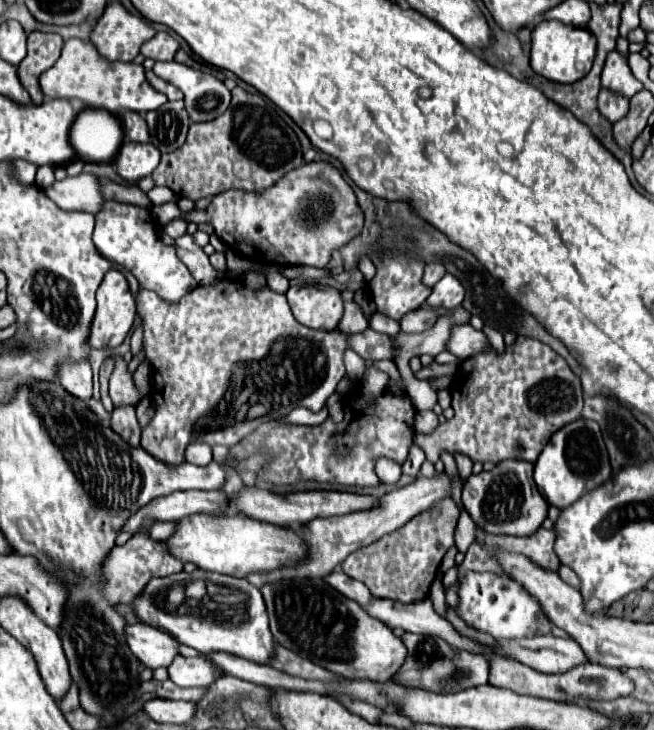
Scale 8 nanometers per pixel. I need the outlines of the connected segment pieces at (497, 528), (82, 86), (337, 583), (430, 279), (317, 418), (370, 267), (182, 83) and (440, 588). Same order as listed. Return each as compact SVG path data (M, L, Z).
M505 460L493 470L471 474L463 484L463 506L477 524L477 528L489 534L511 534L511 536L531 536L541 522L547 518L547 502L537 492L533 496L531 482L527 478L529 464L525 460Z
M71 38L63 44L59 60L39 76L39 84L47 98L79 98L89 108L103 108L109 112L125 108L143 114L149 110L157 110L167 102L167 96L157 92L147 82L143 66L133 62L109 62L99 56L97 48L91 42L79 38Z
M335 570L335 572L327 574L323 580L325 580L329 586L333 586L337 592L341 592L343 596L347 596L349 600L355 600L355 602L357 602L359 606L363 606L363 608L365 608L365 606L369 604L369 600L373 598L365 584L361 584L361 582L349 578L349 576L345 576L341 570Z
M427 264L425 266L425 276L423 276L423 284L435 286L443 276L445 276L445 268L441 268L441 264Z
M326 406L316 414L310 410L300 407L294 408L289 414L279 420L279 424L295 425L319 425L328 417Z
M362 256L358 263L358 269L364 275L366 282L369 282L376 274L376 268L371 260L367 256Z
M175 60L155 62L153 72L185 94L185 110L193 122L213 120L229 108L231 92L213 74L193 70Z
M435 579L431 585L429 592L429 599L432 601L434 610L441 616L445 615L446 612L446 602L444 586L440 579Z

